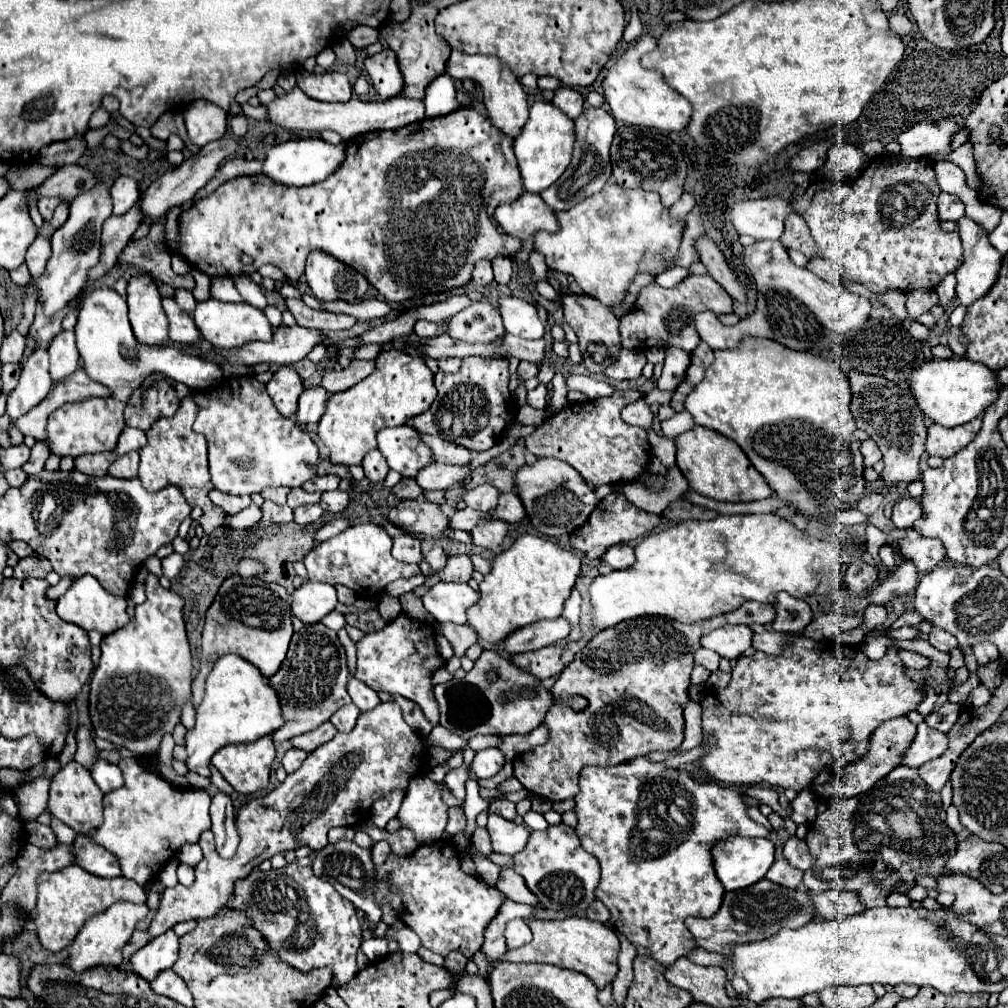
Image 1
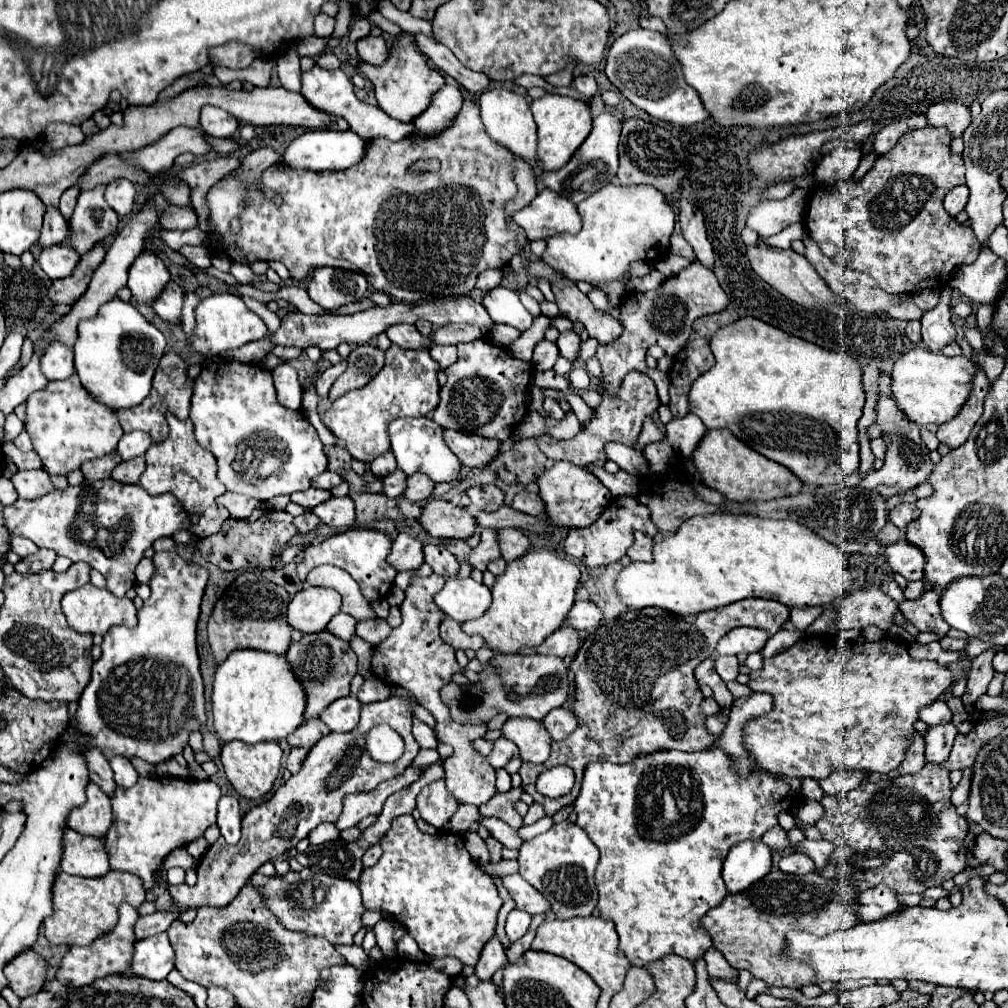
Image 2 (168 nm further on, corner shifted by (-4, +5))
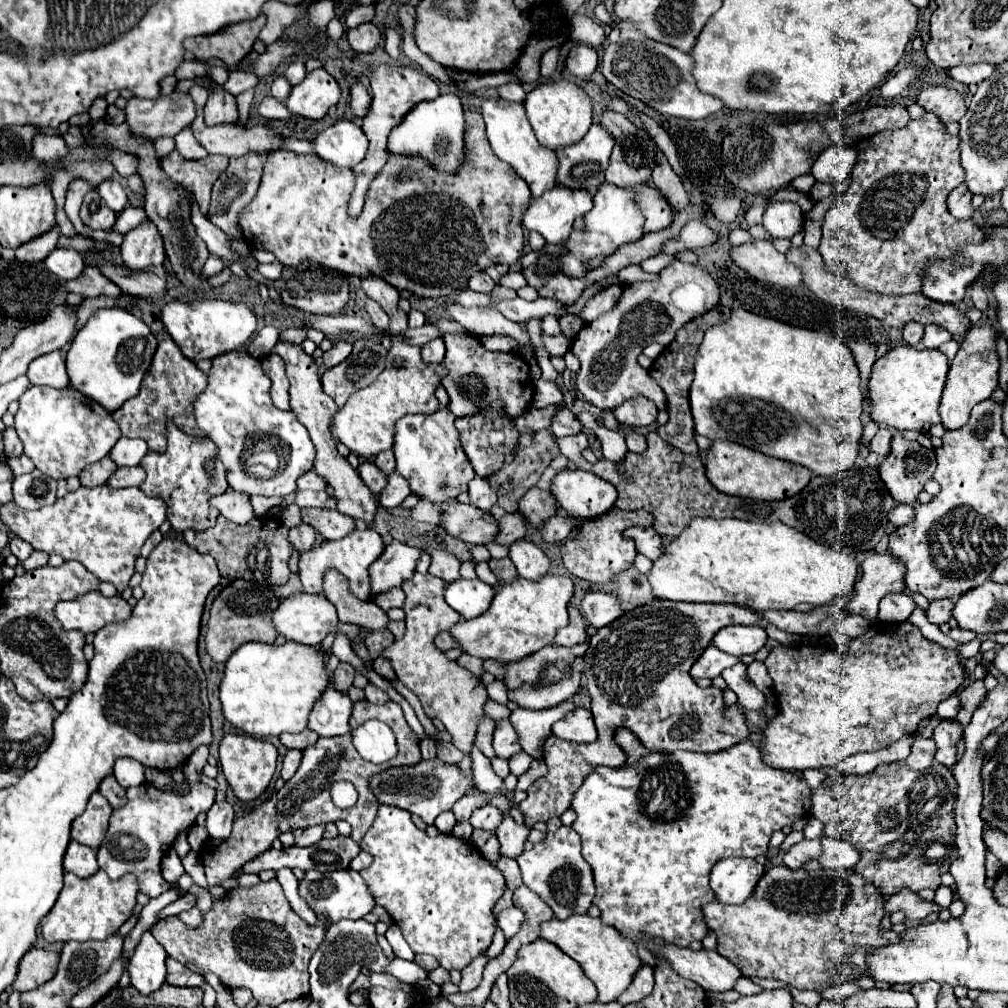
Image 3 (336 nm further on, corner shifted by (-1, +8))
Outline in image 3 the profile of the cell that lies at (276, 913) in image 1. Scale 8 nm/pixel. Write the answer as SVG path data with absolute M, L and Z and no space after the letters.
M344 869L344 871L330 871L328 875L326 873L320 873L320 871L308 871L306 873L306 879L300 881L300 897L310 905L312 911L316 913L324 913L326 919L330 923L336 923L340 919L362 919L366 913L370 913L376 905L372 893L368 891L368 885L364 883L364 879L360 877L358 871L352 871L352 869Z

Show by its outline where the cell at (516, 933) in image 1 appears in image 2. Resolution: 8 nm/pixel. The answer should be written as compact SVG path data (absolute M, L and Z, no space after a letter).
M515 908L515 910L507 916L507 926L505 926L507 938L509 938L511 942L519 940L519 938L527 932L529 924L531 924L531 916L529 916L527 912L523 912L523 910L517 910L517 908Z

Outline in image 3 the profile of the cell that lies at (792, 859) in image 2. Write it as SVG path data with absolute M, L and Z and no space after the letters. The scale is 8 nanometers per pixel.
M804 839L790 847L788 853L784 853L784 865L788 869L798 869L810 859L818 859L822 853L820 839Z

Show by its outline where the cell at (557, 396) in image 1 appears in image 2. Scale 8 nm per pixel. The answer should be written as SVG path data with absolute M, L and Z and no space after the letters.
M555 370L547 372L537 372L533 376L535 386L547 386L547 388L557 388L557 390L569 390L569 380L565 376L559 376Z

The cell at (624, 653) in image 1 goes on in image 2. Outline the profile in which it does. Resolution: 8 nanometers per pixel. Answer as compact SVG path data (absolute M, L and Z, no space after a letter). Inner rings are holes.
M745 598L739 600L731 606L723 606L717 610L709 610L697 616L677 616L671 612L665 612L661 608L643 608L643 610L627 610L621 614L617 620L597 628L591 632L575 660L571 662L569 670L575 676L575 702L571 706L571 712L577 716L579 726L571 736L567 736L559 744L551 744L551 756L543 764L531 764L523 762L519 774L523 778L523 790L529 792L535 802L539 802L547 816L553 816L559 808L571 804L581 790L581 778L587 762L595 760L607 760L613 764L625 764L637 758L639 754L651 754L659 750L683 750L683 752L697 752L709 748L717 736L711 736L705 730L705 716L699 712L699 704L703 700L703 694L699 690L699 684L693 676L693 670L697 664L701 664L705 658L709 658L715 652L715 644L719 636L727 634L731 628L737 626L753 626L753 628L763 628L771 634L775 634L785 622L789 620L789 608L781 602L775 600L765 600L765 598ZM557 764L571 766L575 772L575 786L569 794L559 796L559 798L547 798L537 792L535 782L537 776Z

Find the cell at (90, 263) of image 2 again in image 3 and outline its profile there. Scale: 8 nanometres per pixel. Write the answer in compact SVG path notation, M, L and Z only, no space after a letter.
M86 267L84 269L84 277L76 279L76 281L66 281L66 289L70 293L80 293L84 297L98 297L98 295L116 297L116 295L122 293L118 289L118 285L114 285L108 279L104 279L104 275L94 267Z

